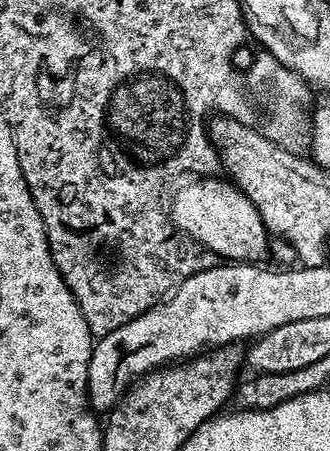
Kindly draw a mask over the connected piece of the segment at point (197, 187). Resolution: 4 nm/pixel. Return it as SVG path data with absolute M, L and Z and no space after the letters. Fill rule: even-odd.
M195 178L192 184L179 188L169 203L172 224L187 236L192 236L208 252L227 262L259 262L269 252L269 233L261 214L249 202L245 193L234 184L215 178Z

